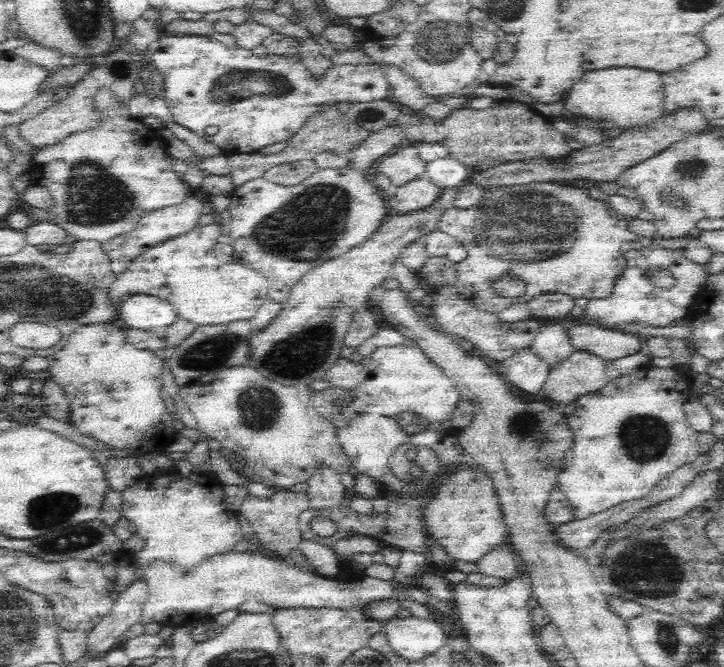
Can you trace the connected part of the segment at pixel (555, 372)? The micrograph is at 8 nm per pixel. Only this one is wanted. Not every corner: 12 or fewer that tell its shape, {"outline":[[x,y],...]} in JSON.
{"outline":[[575,350],[550,368],[536,398],[574,403],[609,378],[603,359]]}

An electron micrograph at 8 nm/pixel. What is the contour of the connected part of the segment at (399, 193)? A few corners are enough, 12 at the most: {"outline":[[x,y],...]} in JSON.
{"outline":[[426,178],[408,181],[386,199],[388,214],[429,207],[442,189]]}

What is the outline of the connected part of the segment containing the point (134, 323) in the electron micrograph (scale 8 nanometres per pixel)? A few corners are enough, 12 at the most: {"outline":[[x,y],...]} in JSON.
{"outline":[[132,295],[118,307],[127,328],[170,326],[176,309],[160,298]]}

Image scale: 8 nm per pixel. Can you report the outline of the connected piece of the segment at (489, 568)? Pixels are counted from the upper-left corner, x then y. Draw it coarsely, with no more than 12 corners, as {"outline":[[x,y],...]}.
{"outline":[[502,543],[475,564],[484,576],[508,581],[519,573],[512,548]]}

